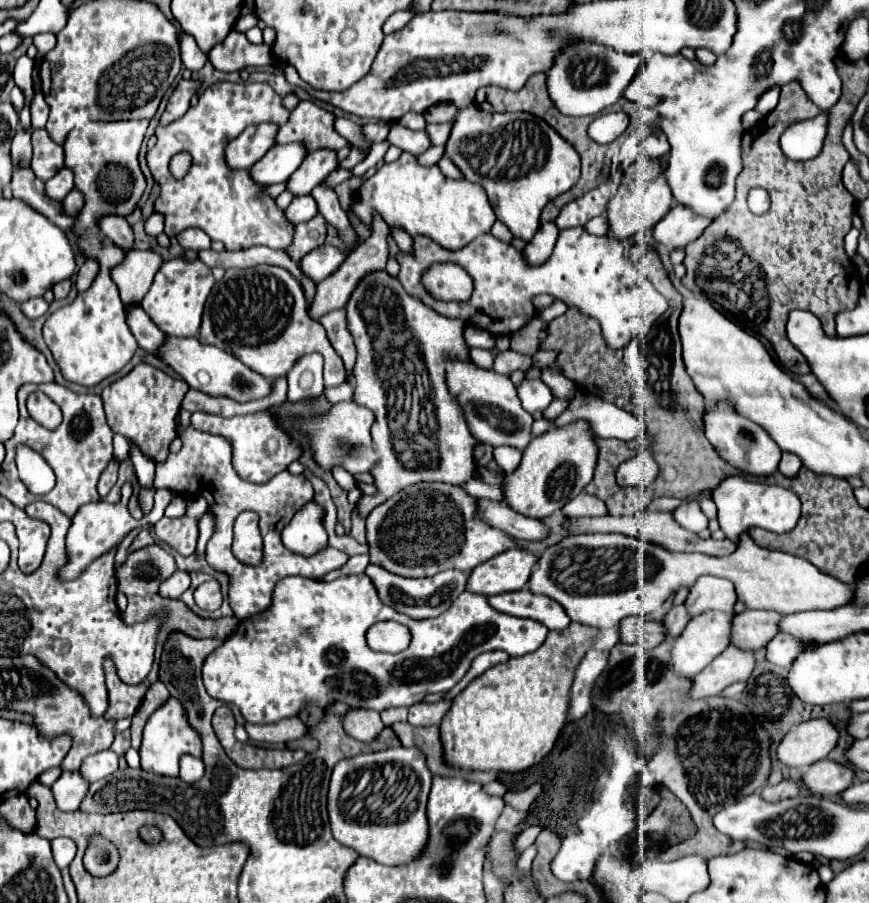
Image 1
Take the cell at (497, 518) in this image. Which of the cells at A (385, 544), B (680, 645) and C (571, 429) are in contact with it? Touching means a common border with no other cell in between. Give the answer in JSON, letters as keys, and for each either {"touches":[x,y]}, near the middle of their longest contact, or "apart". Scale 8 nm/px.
{"A":{"touches":[493,525]},"B":"apart","C":{"touches":[522,513]}}

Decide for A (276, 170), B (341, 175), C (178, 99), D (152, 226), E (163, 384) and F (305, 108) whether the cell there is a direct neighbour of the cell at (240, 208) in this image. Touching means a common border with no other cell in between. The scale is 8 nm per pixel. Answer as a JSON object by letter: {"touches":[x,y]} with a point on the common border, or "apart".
{"A":{"touches":[255,181]},"B":"apart","C":{"touches":[174,120]},"D":{"touches":[163,219]},"E":"apart","F":{"touches":[286,120]}}

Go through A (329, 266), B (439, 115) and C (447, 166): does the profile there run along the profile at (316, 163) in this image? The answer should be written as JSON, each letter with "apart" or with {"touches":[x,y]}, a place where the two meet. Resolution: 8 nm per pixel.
{"A":"apart","B":"apart","C":"apart"}

